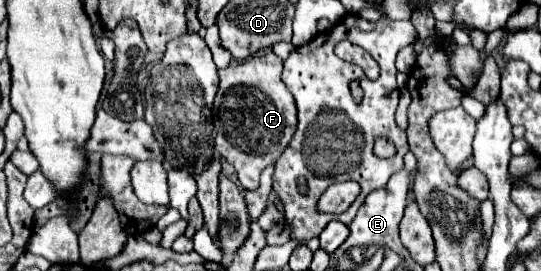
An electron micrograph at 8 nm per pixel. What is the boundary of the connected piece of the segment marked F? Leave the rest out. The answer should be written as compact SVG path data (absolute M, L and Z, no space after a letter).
M274 53L256 55L248 61L218 69L220 87L214 97L214 151L236 167L244 189L260 185L260 173L286 149L296 131L294 97L282 81L282 59Z

